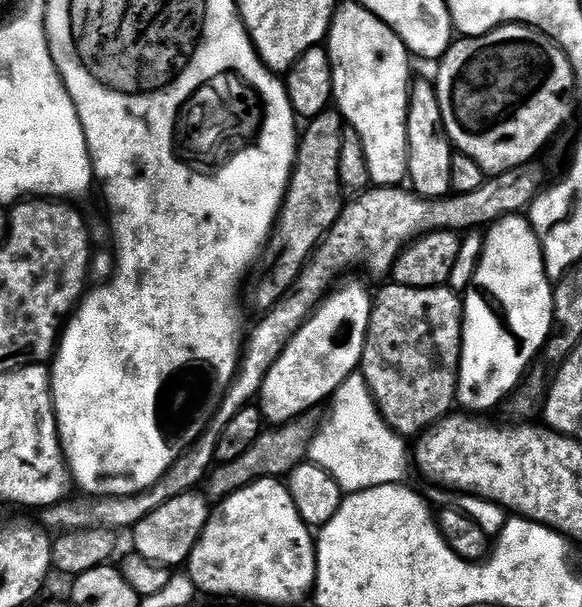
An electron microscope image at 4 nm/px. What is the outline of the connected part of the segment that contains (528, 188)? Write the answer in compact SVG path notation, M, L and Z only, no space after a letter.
M539 159L532 160L529 164L521 166L521 168L511 168L508 172L493 175L491 178L488 178L488 180L485 179L480 187L464 190L461 196L450 194L439 200L429 200L423 196L417 196L415 191L409 190L404 186L369 187L369 192L362 193L353 204L351 201L351 203L345 207L344 211L340 213L338 222L332 227L332 231L328 233L323 243L317 247L307 268L300 273L300 279L296 281L296 287L293 288L276 307L271 308L269 312L263 313L260 321L253 326L252 333L250 333L249 336L247 333L246 339L242 344L239 369L236 375L232 377L232 383L229 384L224 397L220 400L219 410L212 416L212 421L204 427L203 434L200 435L187 450L181 452L178 459L172 461L170 470L166 475L154 486L150 486L144 492L136 492L133 496L84 498L88 500L65 498L61 500L60 503L52 504L48 508L43 509L43 511L39 513L41 520L39 520L39 523L43 525L45 529L51 530L56 534L86 531L88 528L111 528L113 530L128 528L128 530L132 530L135 529L138 522L142 522L142 518L146 518L146 514L154 514L154 510L158 510L158 506L166 506L166 502L170 502L170 498L178 498L187 492L197 491L197 489L205 483L206 477L209 475L210 469L217 459L219 444L223 438L227 424L230 423L243 408L247 408L248 405L251 405L253 401L259 397L260 387L264 385L266 374L274 366L274 362L284 353L286 346L294 338L294 334L297 330L308 321L308 317L319 308L320 301L328 295L330 289L337 283L336 275L338 275L339 272L346 271L351 264L364 263L366 267L373 268L376 272L388 274L391 273L392 266L395 264L397 258L400 257L401 252L403 252L417 236L422 236L426 232L439 232L441 230L461 230L460 228L480 227L483 229L485 226L495 224L496 221L504 216L515 216L523 213L525 210L531 208L536 197L544 191L546 185L549 183L548 168L546 165L540 163L541 161Z

